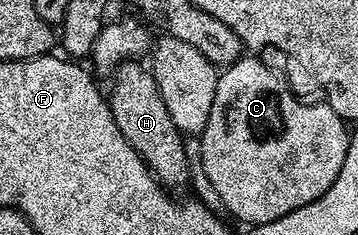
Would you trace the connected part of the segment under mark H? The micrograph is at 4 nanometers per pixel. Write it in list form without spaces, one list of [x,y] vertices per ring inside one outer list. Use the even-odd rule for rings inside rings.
[[[129,61],[120,64],[111,79],[110,106],[118,129],[122,129],[122,137],[126,137],[130,145],[134,145],[144,164],[165,188],[173,189],[172,187],[180,187],[183,183],[185,186],[189,182],[185,136],[178,125],[174,125],[170,109],[166,109],[166,101],[162,101],[162,93],[151,70],[145,64],[143,67],[140,61]]]

